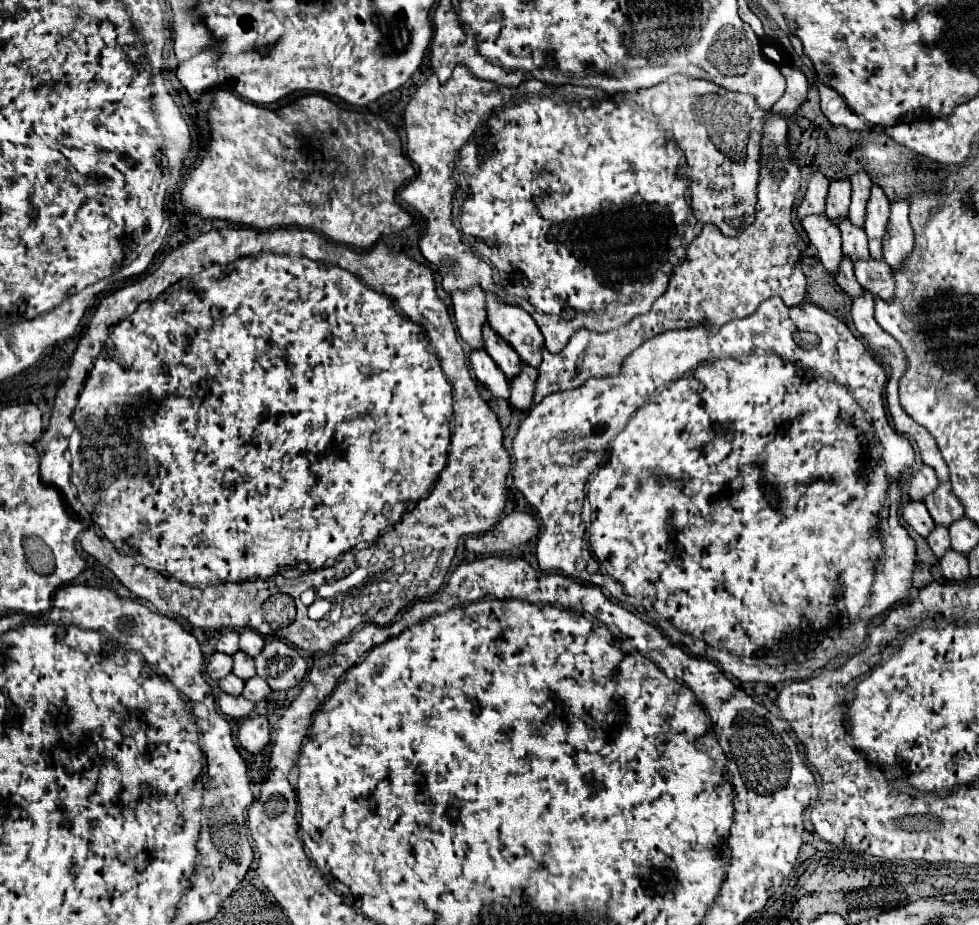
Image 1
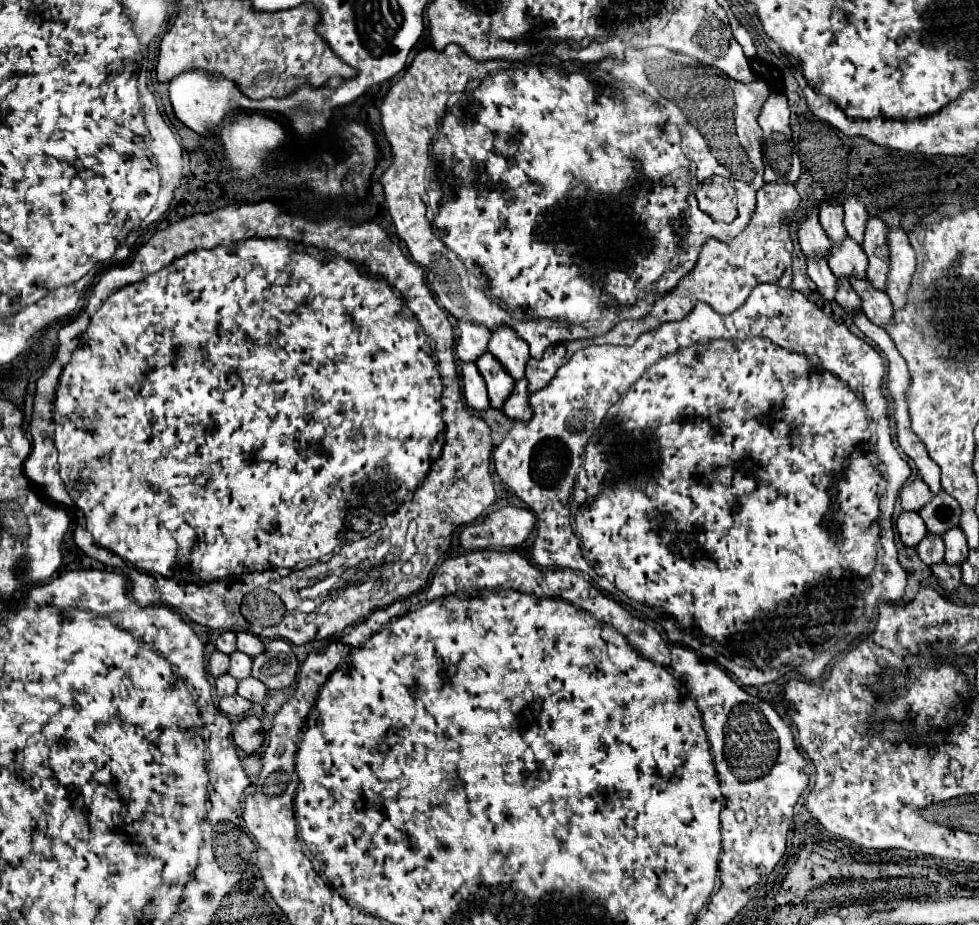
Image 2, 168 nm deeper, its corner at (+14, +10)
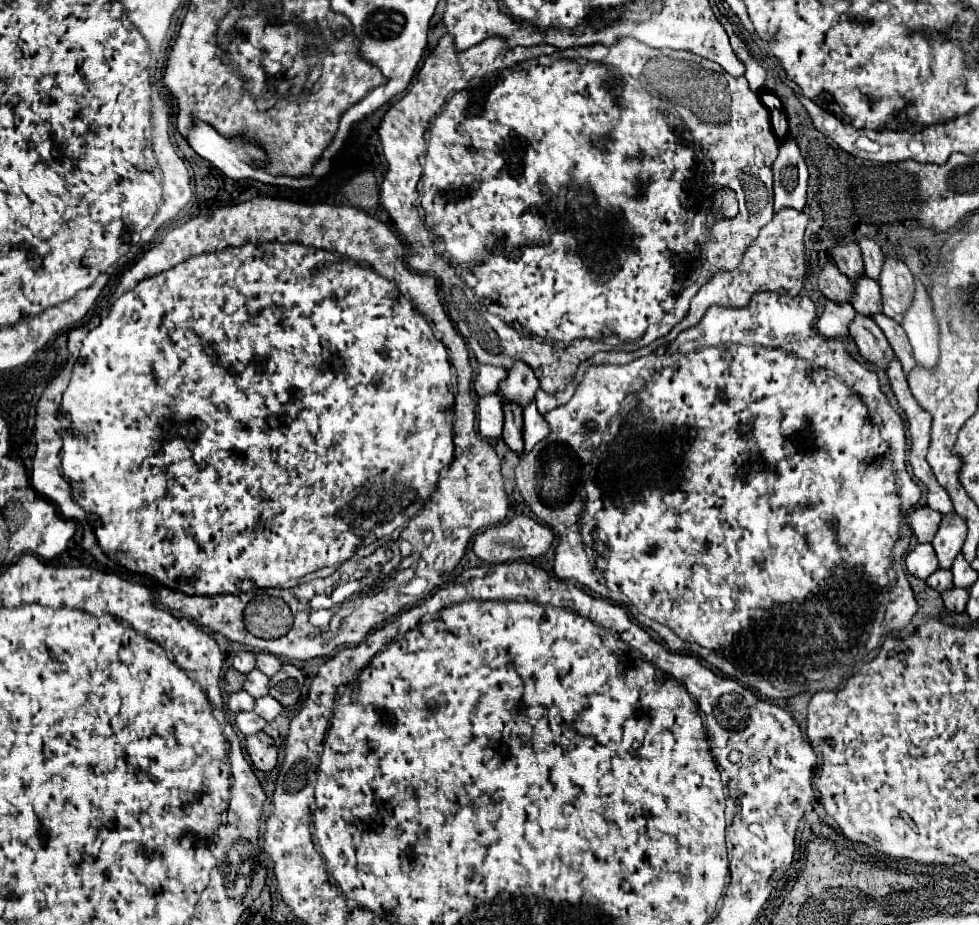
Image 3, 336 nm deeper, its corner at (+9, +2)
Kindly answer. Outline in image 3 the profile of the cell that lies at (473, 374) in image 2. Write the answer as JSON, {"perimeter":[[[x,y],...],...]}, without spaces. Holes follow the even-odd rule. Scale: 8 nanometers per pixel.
{"perimeter":[[[498,393],[478,397],[478,429],[484,439],[502,437],[502,399]]]}

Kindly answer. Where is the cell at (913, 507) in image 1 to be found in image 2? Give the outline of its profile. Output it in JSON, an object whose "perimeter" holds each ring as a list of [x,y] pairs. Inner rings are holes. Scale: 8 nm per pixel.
{"perimeter":[[[911,511],[901,513],[901,517],[897,519],[897,531],[899,531],[901,543],[905,547],[917,547],[921,543],[921,539],[927,535],[925,523],[921,521],[919,513],[911,513]]]}

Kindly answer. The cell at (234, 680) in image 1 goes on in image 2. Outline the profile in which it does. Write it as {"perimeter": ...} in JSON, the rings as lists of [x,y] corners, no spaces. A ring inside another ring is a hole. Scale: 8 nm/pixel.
{"perimeter":[[[221,675],[221,677],[217,677],[215,687],[217,687],[219,697],[233,695],[233,693],[237,693],[237,679],[233,679],[231,675]]]}

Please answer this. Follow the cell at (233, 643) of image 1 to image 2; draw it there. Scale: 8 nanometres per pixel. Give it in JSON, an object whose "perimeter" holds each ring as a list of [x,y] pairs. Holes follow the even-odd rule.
{"perimeter":[[[233,631],[221,633],[219,639],[217,639],[217,649],[223,651],[223,653],[227,653],[227,655],[235,653],[235,651],[237,651],[237,645],[235,645],[235,633],[233,633]]]}

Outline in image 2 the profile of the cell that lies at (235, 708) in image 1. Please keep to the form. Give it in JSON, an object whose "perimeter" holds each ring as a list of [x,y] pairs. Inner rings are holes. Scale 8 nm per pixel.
{"perimeter":[[[231,695],[231,697],[221,697],[219,699],[219,709],[225,715],[245,715],[251,709],[251,701],[239,697],[239,695]]]}

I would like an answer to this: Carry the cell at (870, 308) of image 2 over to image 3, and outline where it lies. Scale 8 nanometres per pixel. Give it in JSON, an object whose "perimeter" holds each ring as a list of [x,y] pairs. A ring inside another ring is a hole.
{"perimeter":[[[876,313],[872,315],[872,319],[876,321],[876,325],[884,331],[890,347],[894,349],[896,357],[902,361],[902,367],[906,369],[906,375],[910,373],[910,369],[916,365],[916,359],[912,355],[912,347],[910,347],[910,341],[902,329],[902,325],[898,325],[896,321],[892,321],[890,317],[886,317],[884,313]]]}

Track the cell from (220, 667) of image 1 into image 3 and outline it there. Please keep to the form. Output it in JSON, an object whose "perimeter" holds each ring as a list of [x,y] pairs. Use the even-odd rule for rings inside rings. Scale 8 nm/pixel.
{"perimeter":[[[230,667],[230,669],[224,673],[224,677],[222,677],[222,687],[224,687],[224,691],[226,691],[226,693],[234,693],[234,691],[242,689],[242,677],[244,677],[244,673],[240,673],[240,671],[236,671],[234,667]]]}

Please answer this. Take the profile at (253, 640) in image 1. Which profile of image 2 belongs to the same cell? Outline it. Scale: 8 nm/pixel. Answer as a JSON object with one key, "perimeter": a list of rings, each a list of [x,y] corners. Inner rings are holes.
{"perimeter":[[[239,631],[237,633],[237,649],[249,657],[257,657],[265,651],[265,645],[249,631]]]}

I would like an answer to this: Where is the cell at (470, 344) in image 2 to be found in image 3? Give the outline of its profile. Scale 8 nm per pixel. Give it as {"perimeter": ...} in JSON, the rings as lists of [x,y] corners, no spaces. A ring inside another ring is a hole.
{"perimeter":[[[478,363],[474,391],[478,395],[494,393],[494,391],[498,391],[498,381],[502,381],[504,377],[506,377],[506,369],[496,367],[496,365],[488,365],[488,363]]]}

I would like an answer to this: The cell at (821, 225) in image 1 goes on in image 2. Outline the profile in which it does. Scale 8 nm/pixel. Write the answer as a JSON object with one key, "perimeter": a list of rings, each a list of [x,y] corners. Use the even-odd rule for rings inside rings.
{"perimeter":[[[809,259],[809,277],[817,285],[825,303],[831,303],[835,299],[835,293],[837,293],[837,279],[831,273],[827,261],[825,259],[815,259],[815,261]]]}

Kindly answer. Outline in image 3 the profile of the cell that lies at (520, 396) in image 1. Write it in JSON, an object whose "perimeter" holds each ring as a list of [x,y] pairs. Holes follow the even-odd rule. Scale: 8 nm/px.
{"perimeter":[[[530,401],[524,411],[524,429],[522,429],[522,439],[524,439],[524,451],[530,451],[538,441],[542,441],[542,437],[546,437],[550,433],[550,429],[546,427],[544,417],[538,413],[536,403]]]}

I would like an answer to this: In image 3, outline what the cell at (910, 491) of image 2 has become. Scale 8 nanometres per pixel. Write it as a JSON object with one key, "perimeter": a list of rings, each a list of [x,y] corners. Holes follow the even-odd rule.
{"perimeter":[[[928,505],[922,507],[914,507],[908,513],[908,521],[910,527],[914,531],[914,535],[918,537],[918,541],[932,541],[934,537],[934,529],[938,529],[938,521],[940,521],[940,513],[936,513],[934,509],[930,509]]]}

